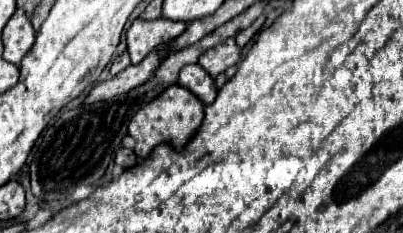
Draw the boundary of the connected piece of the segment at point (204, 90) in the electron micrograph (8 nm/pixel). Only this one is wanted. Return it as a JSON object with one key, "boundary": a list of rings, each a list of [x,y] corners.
{"boundary":[[[188,65],[180,71],[178,83],[186,89],[190,89],[196,97],[202,99],[202,103],[212,103],[218,95],[218,87],[214,79],[200,67],[200,65]]]}

